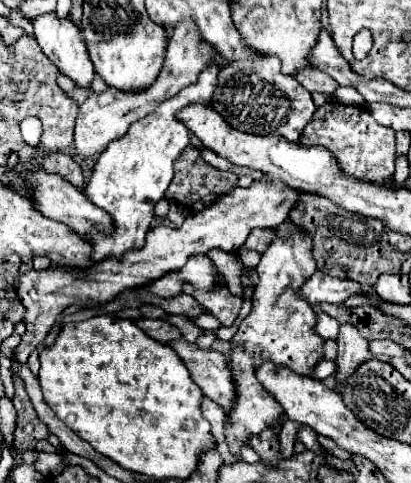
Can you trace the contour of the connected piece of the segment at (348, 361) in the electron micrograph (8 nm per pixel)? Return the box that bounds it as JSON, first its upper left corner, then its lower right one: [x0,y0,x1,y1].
[336,323,374,393]

